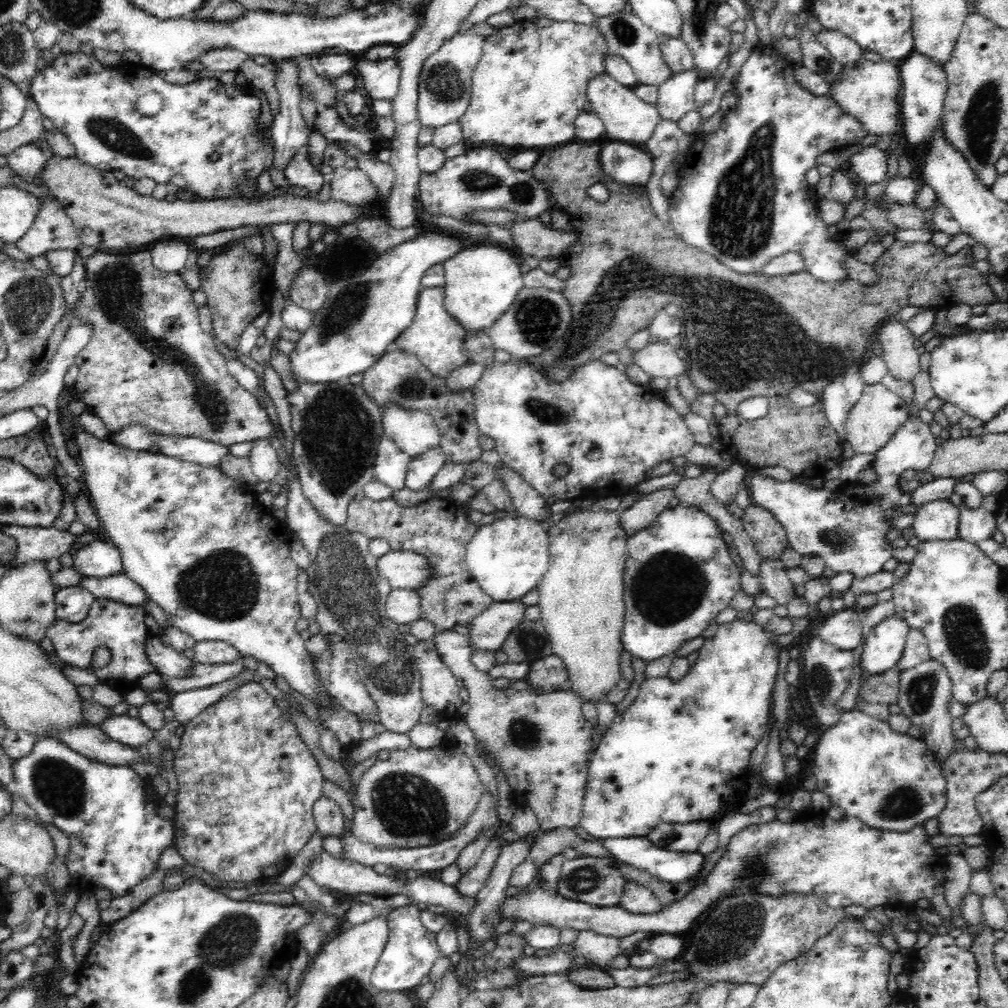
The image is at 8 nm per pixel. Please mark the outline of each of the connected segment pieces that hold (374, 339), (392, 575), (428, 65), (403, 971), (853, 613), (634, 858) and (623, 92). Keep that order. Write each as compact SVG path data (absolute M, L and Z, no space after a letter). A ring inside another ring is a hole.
M424 225L424 230L420 231L416 238L386 250L364 274L334 282L324 304L313 313L308 330L296 342L296 348L289 356L292 377L298 381L312 383L336 382L368 370L374 362L378 362L384 356L384 353L393 348L400 334L412 324L418 294L423 289L420 282L426 270L438 262L452 258L467 245L462 237Z
M412 551L388 552L377 566L393 590L418 591L435 574L428 558Z
M472 31L456 33L424 62L421 71L417 114L424 128L442 128L457 122L466 113L471 100L473 73L482 59L485 38Z
M417 904L397 907L388 917L388 942L374 966L371 981L379 991L398 992L419 986L429 974L434 962L441 956L437 945L437 933L422 923L421 910Z
M859 608L833 612L820 626L818 635L838 650L854 650L864 637Z
M648 837L607 838L602 839L602 845L619 862L631 864L655 876L662 882L679 883L693 877L702 867L705 855L700 852L676 852L664 850L654 845Z
M607 73L592 78L588 84L587 96L592 103L593 112L600 115L605 132L612 141L630 145L647 143L660 123L659 111L654 105L642 102L636 97L632 87L622 86Z

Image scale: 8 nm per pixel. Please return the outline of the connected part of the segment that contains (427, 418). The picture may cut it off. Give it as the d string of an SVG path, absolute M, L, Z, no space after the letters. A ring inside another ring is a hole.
M396 403L383 410L383 432L410 458L440 447L440 432L432 416Z

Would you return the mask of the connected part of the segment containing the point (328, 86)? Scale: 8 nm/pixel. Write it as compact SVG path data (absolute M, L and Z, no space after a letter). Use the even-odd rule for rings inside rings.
M300 55L292 57L294 63L298 63L298 79L300 85L303 85L312 95L314 101L319 107L335 106L338 88L336 83L330 79L323 78L314 72L311 66L311 55Z

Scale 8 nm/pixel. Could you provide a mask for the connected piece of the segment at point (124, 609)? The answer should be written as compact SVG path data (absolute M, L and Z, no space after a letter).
M95 598L88 616L82 622L67 622L57 619L46 628L46 636L54 646L54 653L68 666L77 666L82 672L90 668L96 648L108 648L110 662L96 670L100 683L115 688L134 687L146 674L156 673L146 653L146 642L150 632L146 626L147 610L140 606L129 606L105 598Z

